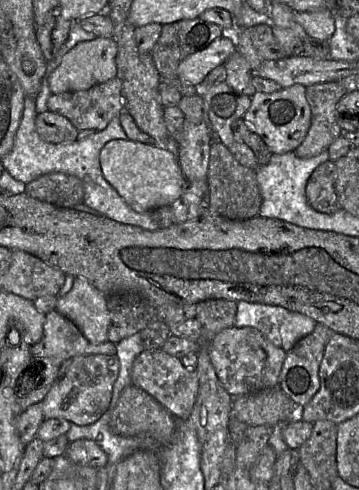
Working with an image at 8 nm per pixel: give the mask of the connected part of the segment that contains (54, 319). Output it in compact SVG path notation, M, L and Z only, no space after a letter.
M54 309L45 315L44 335L38 343L31 346L30 352L34 358L49 357L64 362L83 355L116 355L116 345L108 341L101 344L92 344L72 321Z

